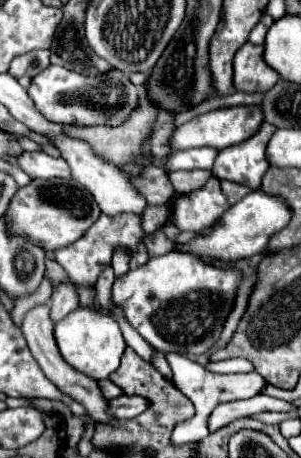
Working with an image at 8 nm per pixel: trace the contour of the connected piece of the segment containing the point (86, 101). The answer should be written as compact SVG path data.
M48 66L38 76L32 78L28 88L30 98L34 100L36 108L56 124L64 126L118 126L122 124L132 110L138 108L138 90L128 80L128 76L120 70L110 70L102 76L82 76L62 66Z

